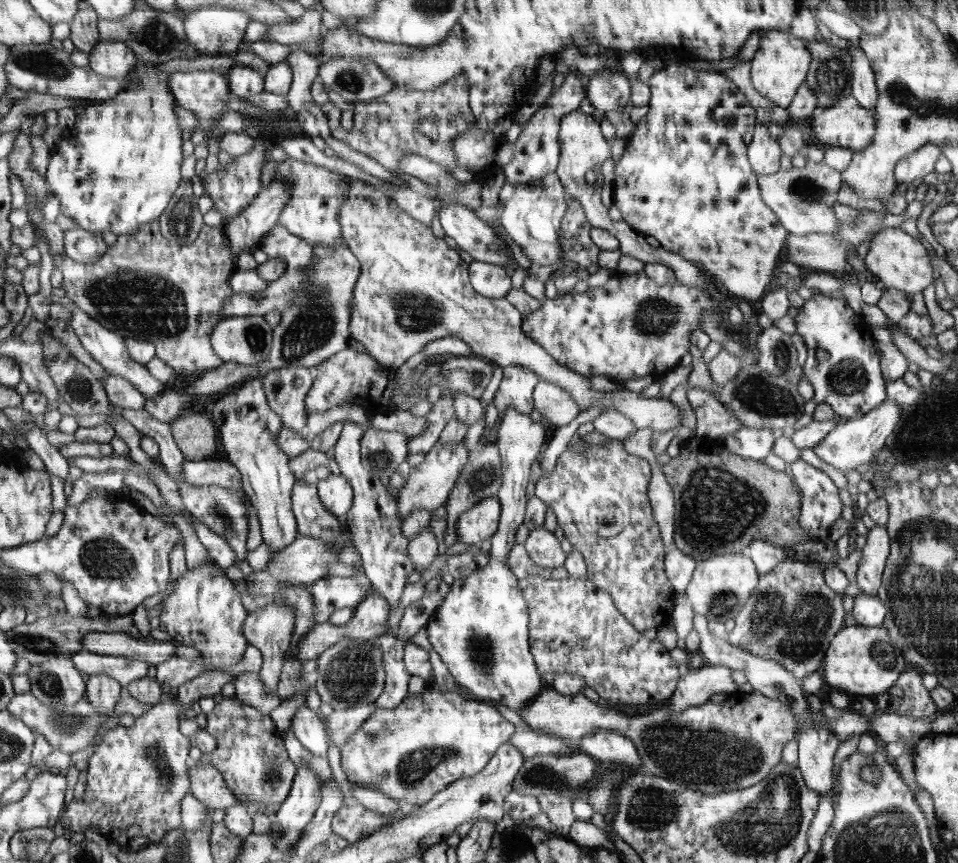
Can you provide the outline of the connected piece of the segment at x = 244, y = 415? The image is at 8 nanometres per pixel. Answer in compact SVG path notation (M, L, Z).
M248 378L235 392L222 394L212 404L210 418L219 432L221 457L240 471L242 489L256 509L263 542L269 548L271 559L275 558L297 538L292 492L298 478L290 467L289 455L277 445L277 434L285 424L281 416L270 411L262 378Z

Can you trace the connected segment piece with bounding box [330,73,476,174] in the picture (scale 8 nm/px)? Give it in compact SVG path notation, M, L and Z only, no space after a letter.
M465 73L446 81L432 90L410 90L394 87L392 92L372 101L355 103L351 130L340 127L330 130L332 138L344 146L374 158L388 172L404 173L402 160L418 154L447 173L458 168L458 155L454 153L454 140L476 125L476 118L469 105L469 82Z

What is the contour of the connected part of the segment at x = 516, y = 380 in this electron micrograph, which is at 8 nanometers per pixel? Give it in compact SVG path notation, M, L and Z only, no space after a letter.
M508 366L503 368L503 379L500 381L499 388L497 392L494 394L493 404L496 406L498 410L498 421L494 424L494 429L490 432L483 432L483 444L484 445L493 444L497 441L497 430L500 427L500 419L504 417L504 413L510 407L515 408L518 411L521 411L522 414L530 415L532 414L532 410L534 410L534 401L533 401L533 390L536 388L537 384L540 381L540 375L536 373L534 370L530 370L524 366Z

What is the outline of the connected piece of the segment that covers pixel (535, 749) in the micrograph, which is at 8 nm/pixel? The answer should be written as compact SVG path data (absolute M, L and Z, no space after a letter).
M523 731L514 733L509 743L514 745L516 750L522 752L524 760L530 760L534 756L541 755L566 755L571 753L570 746L562 737L554 738L547 734L536 733L535 731Z

